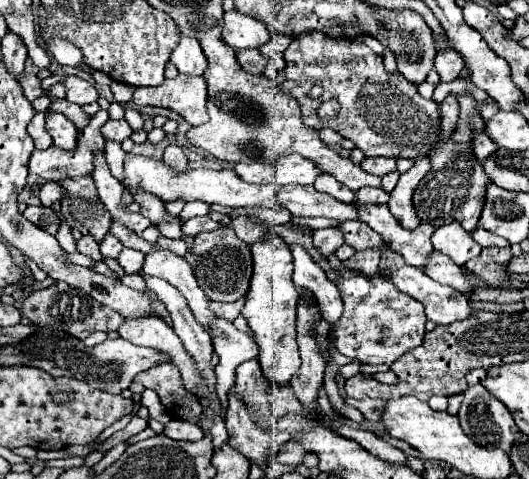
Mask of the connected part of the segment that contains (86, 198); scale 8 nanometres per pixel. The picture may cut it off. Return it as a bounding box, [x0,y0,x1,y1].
[62,177,112,243]

